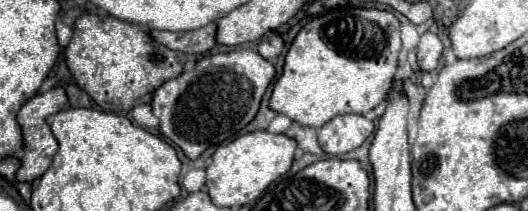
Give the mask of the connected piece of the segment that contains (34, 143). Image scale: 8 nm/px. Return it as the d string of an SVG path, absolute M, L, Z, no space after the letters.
M52 88L44 94L36 94L34 98L28 100L28 104L24 104L18 112L18 122L22 126L22 134L24 134L24 158L22 158L22 166L16 172L16 180L20 182L36 182L50 166L56 150L58 150L58 140L54 138L50 126L46 124L46 116L52 116L56 112L60 112L62 108L68 106L68 96L64 88Z

